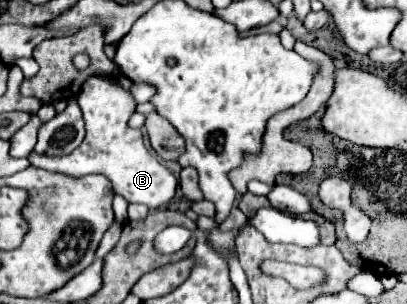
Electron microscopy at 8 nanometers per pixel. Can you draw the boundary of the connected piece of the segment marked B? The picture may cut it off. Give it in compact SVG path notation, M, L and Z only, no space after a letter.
M90 76L90 80L82 84L82 92L78 94L78 106L86 122L86 138L80 148L66 156L42 156L38 152L32 152L28 160L38 168L74 178L86 174L104 174L112 182L114 192L120 194L126 202L146 204L150 210L154 210L174 198L178 182L176 176L148 152L142 132L128 126L130 116L136 112L136 100L130 92L118 90L120 88L109 79Z

